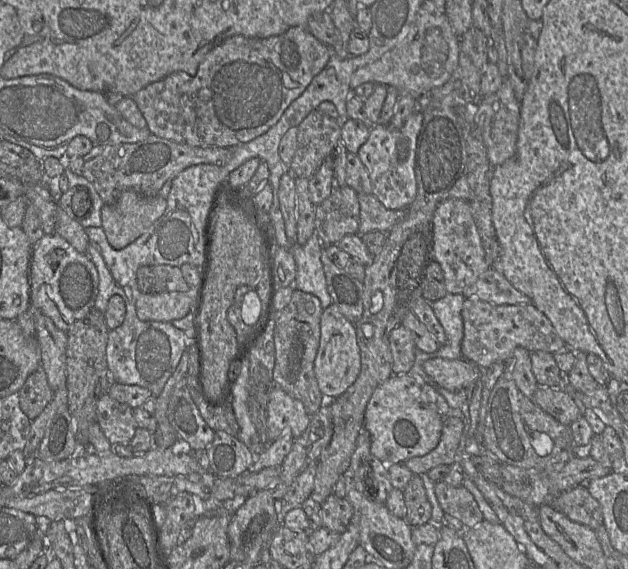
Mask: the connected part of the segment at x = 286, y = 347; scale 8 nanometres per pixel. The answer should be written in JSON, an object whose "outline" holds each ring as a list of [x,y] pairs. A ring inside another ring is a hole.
{"outline":[[[295,289],[287,306],[276,312],[274,326],[275,363],[273,382],[291,397],[299,400],[311,417],[327,400],[319,390],[314,360],[319,347],[320,319],[323,308],[313,294]]]}

